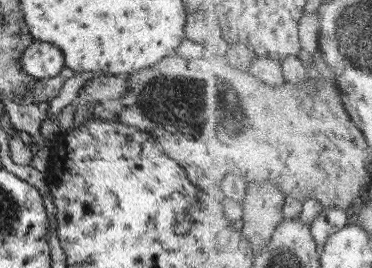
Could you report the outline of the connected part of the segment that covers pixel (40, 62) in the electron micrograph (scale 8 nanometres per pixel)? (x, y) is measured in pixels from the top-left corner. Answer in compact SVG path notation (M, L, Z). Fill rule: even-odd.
M33 40L19 58L21 69L34 80L50 78L59 75L62 64L62 54L52 44Z

